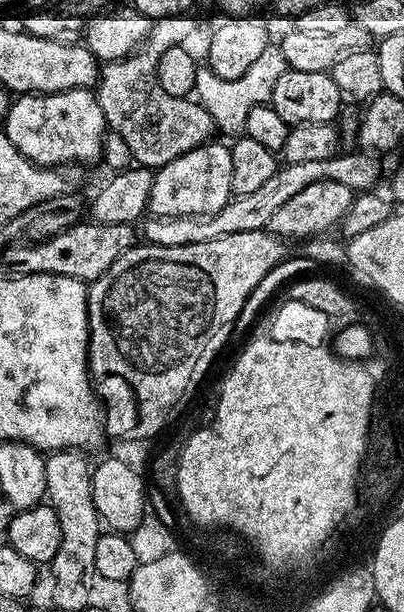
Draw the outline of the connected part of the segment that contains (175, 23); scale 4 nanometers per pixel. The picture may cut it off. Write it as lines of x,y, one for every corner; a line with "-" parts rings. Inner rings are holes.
192,16
157,18
152,23
152,34
144,39
143,46
128,58
103,63
100,81
94,87
98,104
107,129
122,136
132,153
133,163
144,168
159,168
178,160
186,152
204,145
213,137
216,124
210,112
191,97
169,96
158,84
158,56
171,46
185,45
196,30

